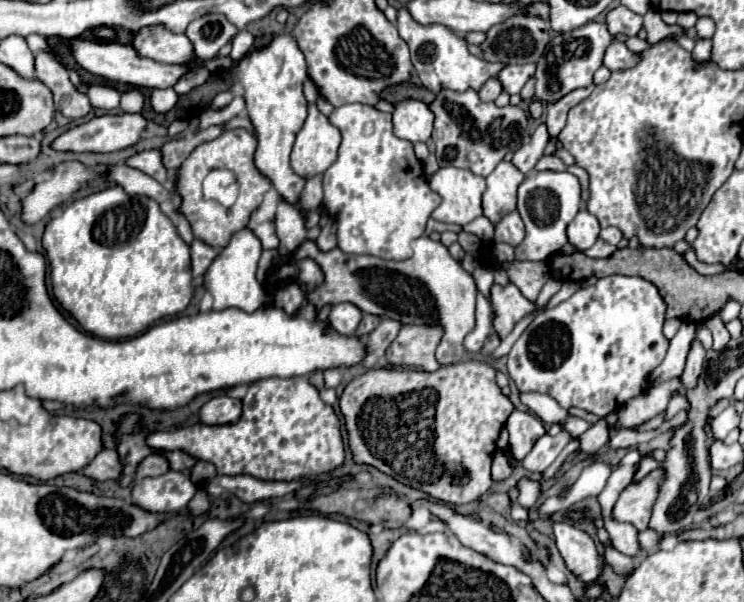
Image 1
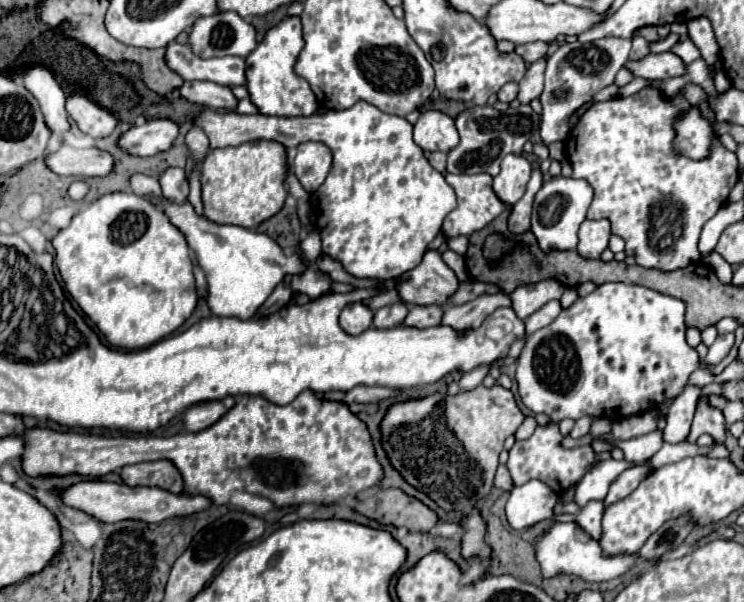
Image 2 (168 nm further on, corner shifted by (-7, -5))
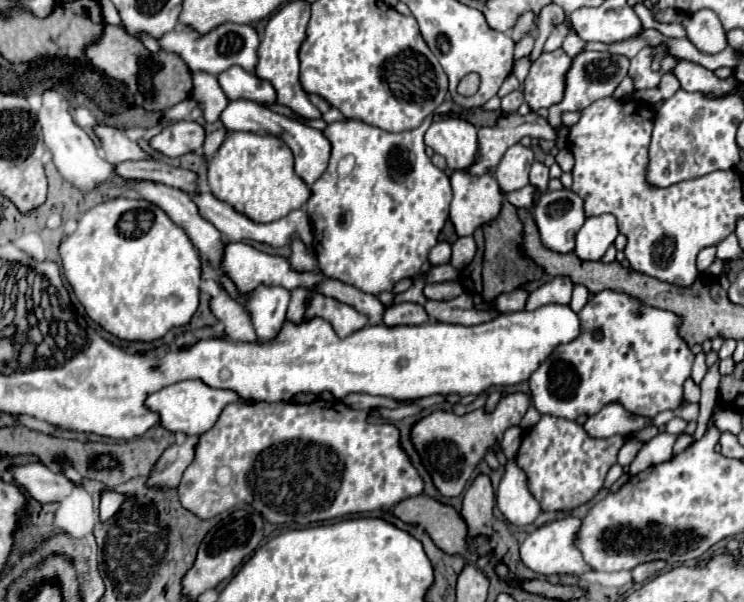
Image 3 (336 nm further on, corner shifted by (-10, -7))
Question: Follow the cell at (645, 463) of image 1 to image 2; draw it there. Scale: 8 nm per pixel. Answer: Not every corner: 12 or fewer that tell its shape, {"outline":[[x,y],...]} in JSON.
{"outline":[[702,395],[698,401],[694,423],[686,441],[696,443],[708,433],[716,443],[724,441],[722,411],[708,403]]}

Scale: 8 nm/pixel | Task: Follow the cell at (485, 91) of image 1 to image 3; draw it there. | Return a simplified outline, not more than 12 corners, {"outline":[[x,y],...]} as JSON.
{"outline":[[513,91],[503,97],[501,111],[515,113],[523,103],[523,93]]}

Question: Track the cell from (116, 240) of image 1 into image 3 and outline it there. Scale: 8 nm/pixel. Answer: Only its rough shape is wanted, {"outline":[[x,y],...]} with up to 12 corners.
{"outline":[[117,197],[59,247],[87,315],[125,341],[189,323],[201,259]]}

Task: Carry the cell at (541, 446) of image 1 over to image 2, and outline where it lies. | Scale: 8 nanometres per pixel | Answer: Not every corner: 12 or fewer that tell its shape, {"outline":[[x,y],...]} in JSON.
{"outline":[[592,417],[578,419],[570,431],[572,439],[588,435]]}

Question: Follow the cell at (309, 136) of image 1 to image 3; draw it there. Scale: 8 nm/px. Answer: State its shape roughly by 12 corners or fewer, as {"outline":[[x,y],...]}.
{"outline":[[229,101],[231,131],[283,139],[295,173],[313,185],[327,169],[323,131],[253,101]]}

